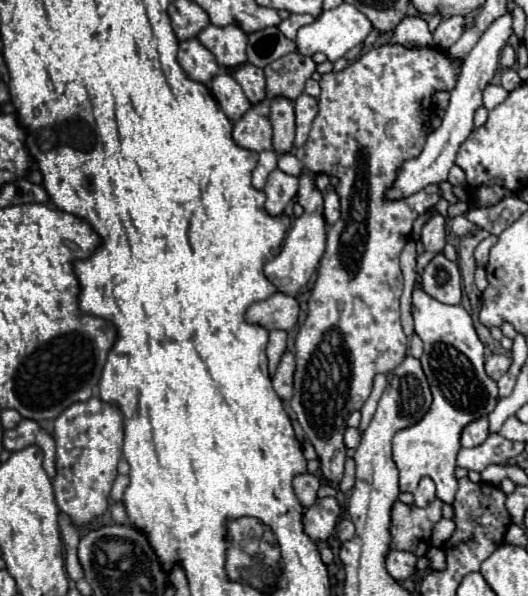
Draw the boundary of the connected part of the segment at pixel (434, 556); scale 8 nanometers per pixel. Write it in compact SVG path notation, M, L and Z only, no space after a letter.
M431 546L431 548L429 548L429 552L427 552L425 556L427 556L427 560L431 562L431 568L433 568L433 570L435 570L435 568L443 568L445 560L443 560L443 550L441 550L441 548Z

